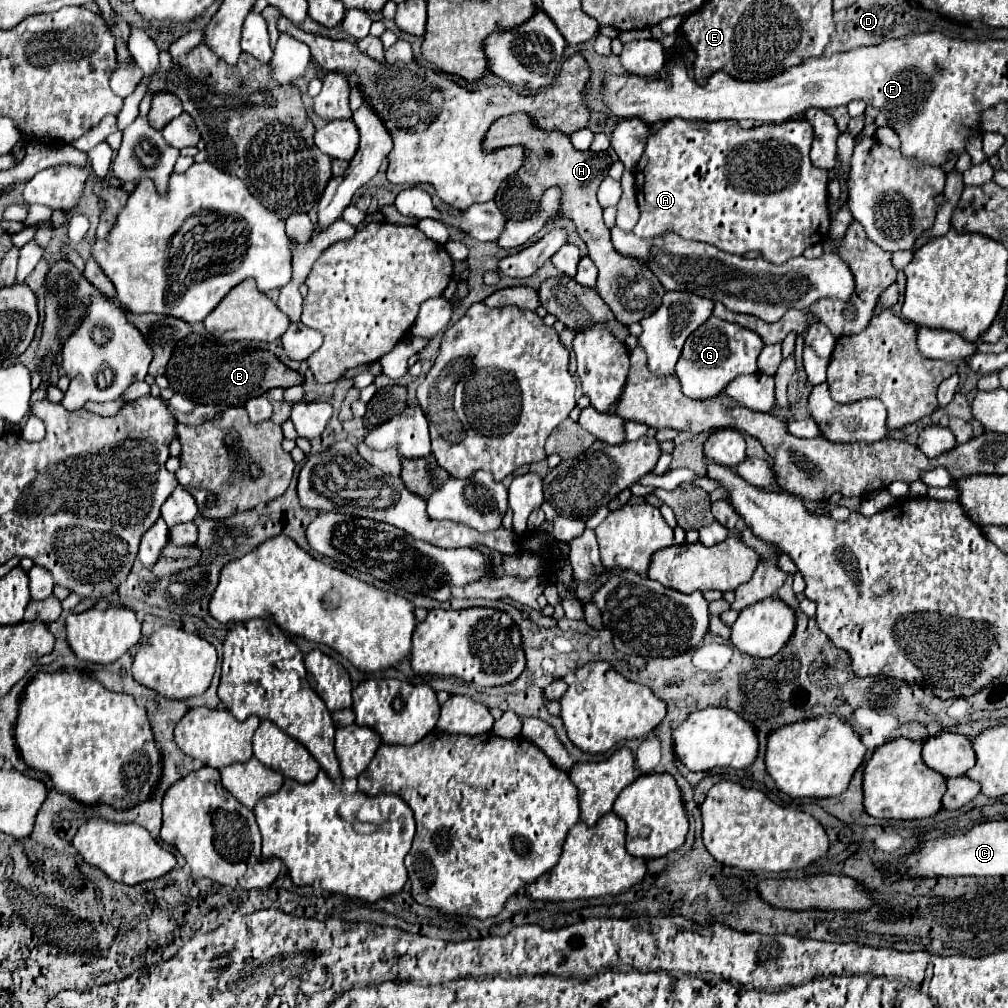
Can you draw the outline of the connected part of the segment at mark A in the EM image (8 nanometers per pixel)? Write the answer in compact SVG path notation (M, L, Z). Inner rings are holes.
M670 119L660 131L650 133L648 137L648 145L646 151L636 167L636 197L638 197L638 207L640 207L640 219L634 227L634 235L642 237L642 239L654 239L654 237L662 237L666 233L676 233L682 239L692 239L692 241L704 241L710 243L722 251L734 253L734 255L744 255L748 251L760 251L762 257L774 265L782 265L794 257L800 257L808 247L816 245L816 243L824 243L828 239L830 233L830 211L828 211L828 171L814 167L810 157L808 157L808 149L812 145L814 139L814 131L812 125L806 119L790 119L784 123L768 123L768 125L760 125L760 127L752 127L748 131L740 129L736 125L736 121L686 121L686 119Z

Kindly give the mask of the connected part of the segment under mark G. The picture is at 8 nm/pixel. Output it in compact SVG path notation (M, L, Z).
M710 317L698 327L698 331L694 331L694 335L690 335L690 339L686 339L682 355L678 359L676 377L680 379L682 393L700 401L718 397L738 375L752 375L758 371L756 359L762 347L764 341L754 331L744 329L736 323L722 321L718 317Z

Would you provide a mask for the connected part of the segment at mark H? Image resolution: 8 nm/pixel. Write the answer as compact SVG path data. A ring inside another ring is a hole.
M512 113L506 117L500 117L492 123L492 127L486 133L484 147L488 151L498 147L510 147L510 145L524 145L526 147L526 159L524 165L518 171L518 191L514 191L514 197L518 195L518 201L504 201L502 195L496 195L496 203L500 211L514 221L522 221L528 215L532 215L538 207L540 195L544 189L552 185L560 185L564 191L560 213L574 219L576 229L582 237L582 241L588 247L588 255L598 267L598 283L596 291L602 297L602 301L612 309L614 317L622 325L632 325L644 319L646 315L652 315L664 297L664 287L658 283L658 279L638 263L638 259L626 259L618 255L610 243L610 231L602 221L602 207L596 199L598 185L608 177L608 169L612 165L612 159L608 153L594 153L594 151L578 151L572 147L572 141L562 131L544 131L540 129L534 119L526 113ZM546 149L552 153L552 157L546 157Z

